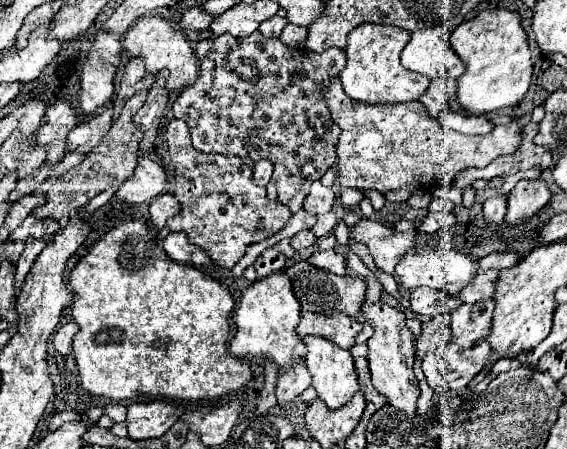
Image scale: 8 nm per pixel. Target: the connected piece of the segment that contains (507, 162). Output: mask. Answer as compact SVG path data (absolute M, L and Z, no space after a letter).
M529 122L521 132L521 136L523 136L521 146L511 156L501 156L485 168L465 168L461 174L455 176L451 186L453 188L463 188L463 186L469 186L477 178L489 180L493 176L515 174L519 170L529 170L529 168L535 168L535 166L539 166L543 170L549 170L551 168L551 152L547 148L541 148L541 146L533 144L535 134L537 134L537 124Z

